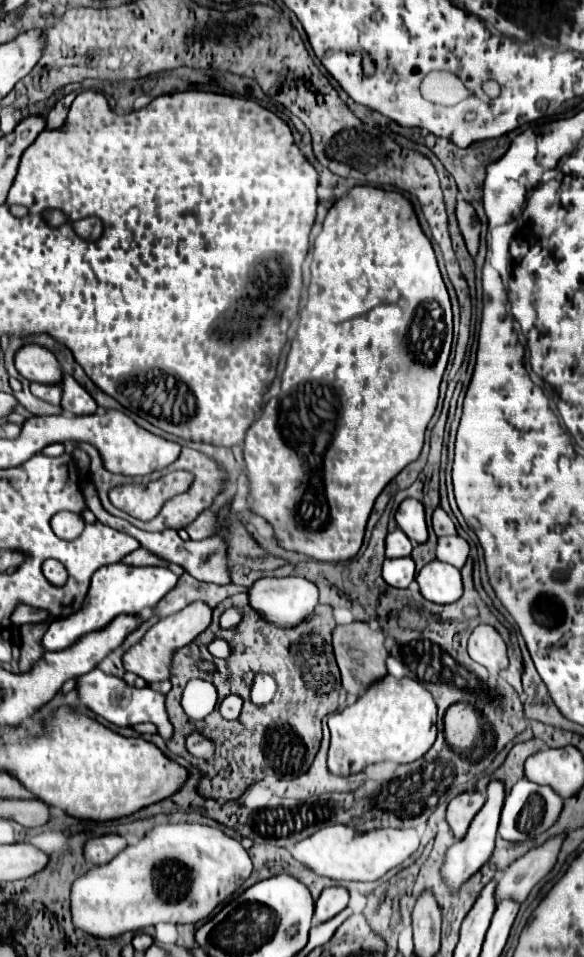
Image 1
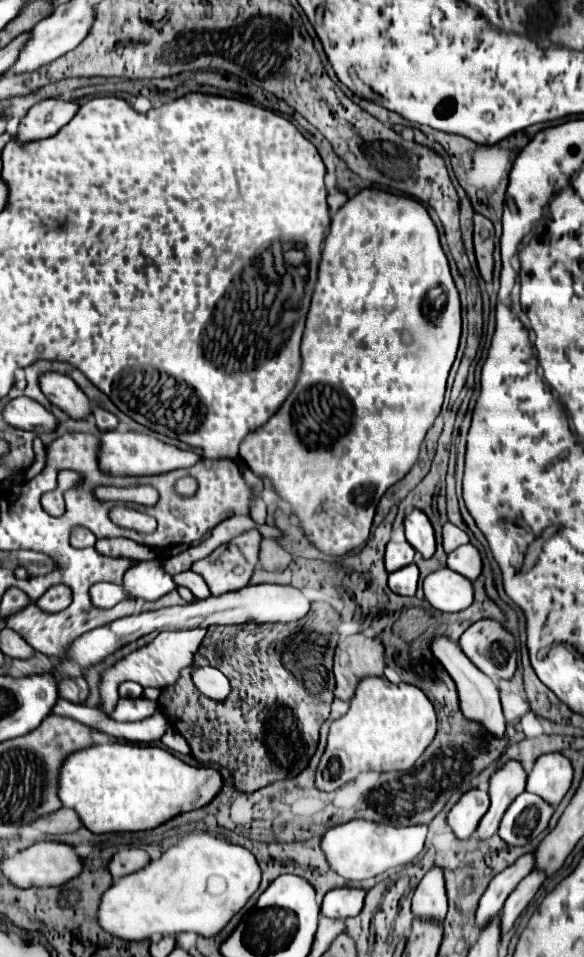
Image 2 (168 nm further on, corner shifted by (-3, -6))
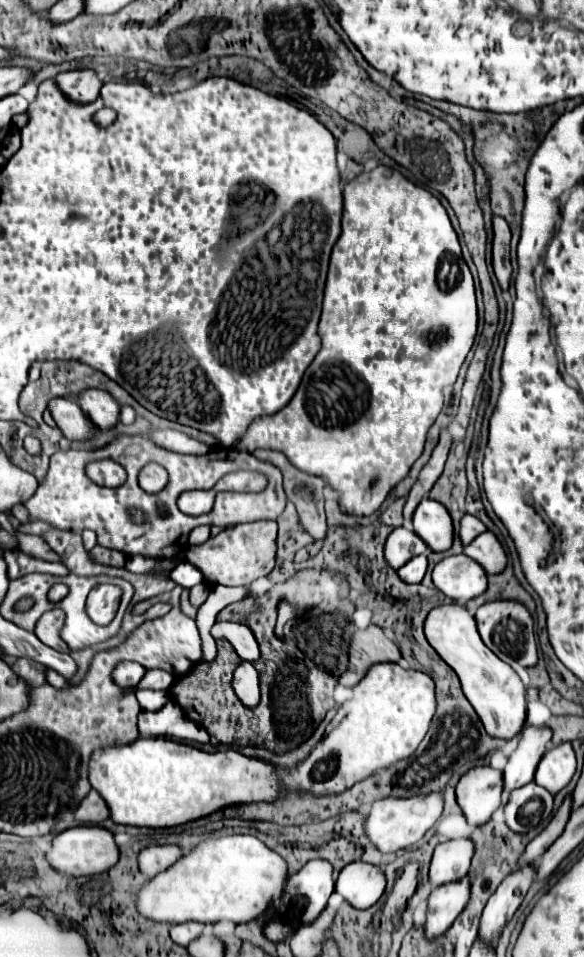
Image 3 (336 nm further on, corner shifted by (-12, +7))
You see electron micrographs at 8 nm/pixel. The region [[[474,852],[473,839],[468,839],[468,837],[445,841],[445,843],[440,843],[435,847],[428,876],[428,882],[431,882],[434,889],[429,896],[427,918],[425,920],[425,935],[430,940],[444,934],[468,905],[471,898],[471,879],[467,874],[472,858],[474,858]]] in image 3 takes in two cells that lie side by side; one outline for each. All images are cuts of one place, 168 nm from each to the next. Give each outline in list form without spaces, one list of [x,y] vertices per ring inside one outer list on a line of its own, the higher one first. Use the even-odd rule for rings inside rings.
[[[468,837],[440,843],[431,858],[428,882],[435,888],[465,877],[469,873],[474,852],[473,839]]]
[[[465,875],[450,883],[443,883],[431,892],[425,935],[433,940],[444,934],[468,905],[471,898],[470,876]]]

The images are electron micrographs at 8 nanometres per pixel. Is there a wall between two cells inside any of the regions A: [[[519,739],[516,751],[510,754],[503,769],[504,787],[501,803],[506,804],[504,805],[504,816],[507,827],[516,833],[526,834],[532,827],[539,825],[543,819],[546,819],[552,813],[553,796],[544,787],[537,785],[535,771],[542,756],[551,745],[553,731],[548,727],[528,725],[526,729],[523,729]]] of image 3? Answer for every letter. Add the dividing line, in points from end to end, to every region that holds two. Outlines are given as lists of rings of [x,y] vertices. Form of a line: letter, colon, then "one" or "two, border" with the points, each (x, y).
A: two, border (534, 780), (532, 779), (515, 788), (508, 795), (506, 803)

